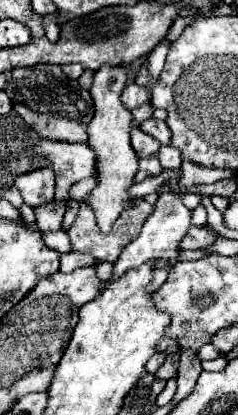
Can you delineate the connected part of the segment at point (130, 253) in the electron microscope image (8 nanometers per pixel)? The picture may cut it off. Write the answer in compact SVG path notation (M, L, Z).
M169 191L169 193L159 195L159 199L157 199L157 203L155 203L155 209L153 209L153 213L149 215L149 219L145 221L145 225L143 225L139 237L133 239L133 241L123 249L121 257L117 259L115 269L113 269L113 277L121 277L125 271L135 269L135 267L139 267L141 263L157 261L157 267L155 267L157 271L153 271L153 283L151 283L149 289L155 291L157 287L161 287L161 285L165 283L165 279L167 279L171 267L179 261L179 255L181 255L179 243L181 243L183 235L187 235L187 231L189 231L189 227L191 227L191 213L193 213L193 211L187 209L187 207L183 205L183 201L181 201L175 193Z

